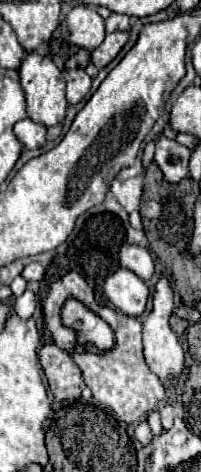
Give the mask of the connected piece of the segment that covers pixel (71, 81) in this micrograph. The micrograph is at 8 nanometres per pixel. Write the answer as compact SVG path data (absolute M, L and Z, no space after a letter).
M85 69L65 71L65 81L67 81L67 101L71 105L77 105L91 89L91 77L85 73Z

